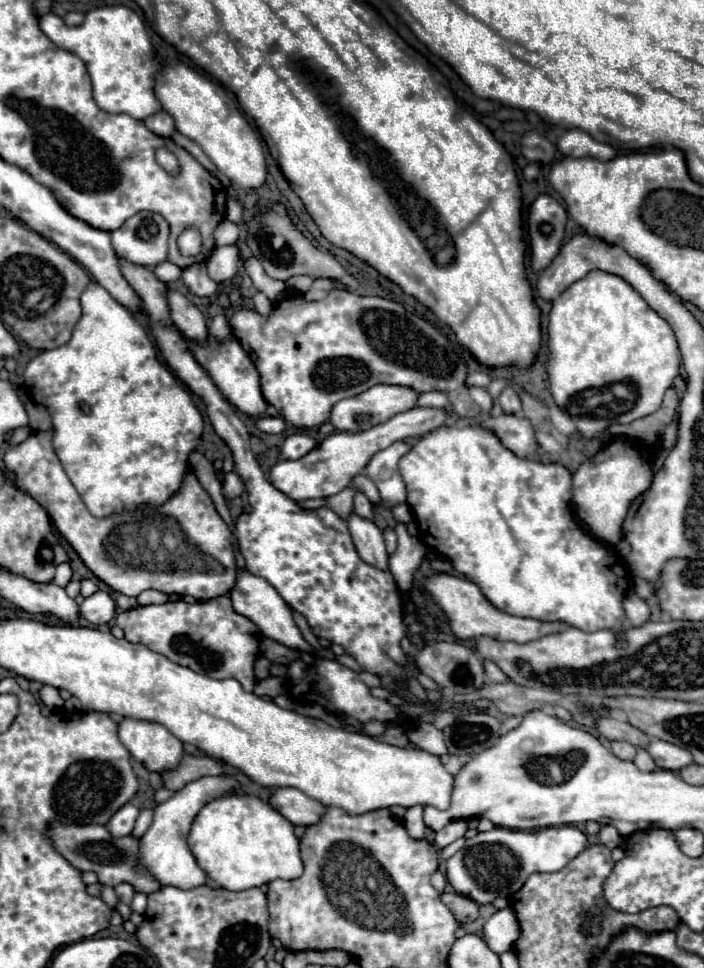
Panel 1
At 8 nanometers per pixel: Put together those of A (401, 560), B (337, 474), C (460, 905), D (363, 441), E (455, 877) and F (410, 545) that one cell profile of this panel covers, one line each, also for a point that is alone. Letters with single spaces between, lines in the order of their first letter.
A F
B D
C
E

